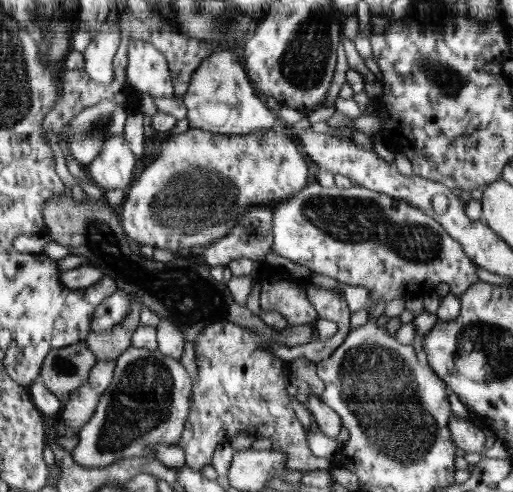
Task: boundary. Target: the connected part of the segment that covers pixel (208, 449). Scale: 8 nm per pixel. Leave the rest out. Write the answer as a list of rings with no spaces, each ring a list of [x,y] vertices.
[[[215,323],[205,327],[194,342],[198,381],[193,380],[191,392],[190,413],[179,441],[175,446],[181,446],[185,452],[185,464],[192,470],[201,472],[204,466],[210,466],[212,454],[228,439],[240,432],[246,432],[256,438],[272,438],[274,448],[284,451],[287,456],[286,470],[311,471],[324,465],[306,442],[305,430],[298,421],[286,393],[286,382],[290,376],[289,361],[282,360],[269,350],[269,340],[262,340],[239,325]]]

